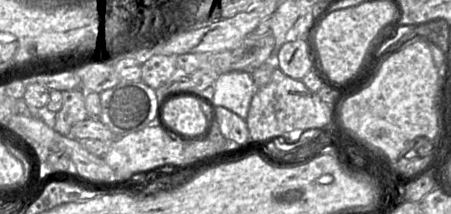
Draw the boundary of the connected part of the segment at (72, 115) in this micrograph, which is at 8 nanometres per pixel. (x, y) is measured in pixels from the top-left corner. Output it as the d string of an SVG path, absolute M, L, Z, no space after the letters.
M74 89L63 92L63 106L60 111L55 114L55 130L62 135L70 135L70 130L76 123L87 119L87 110L85 107L85 93L92 91L84 91Z

